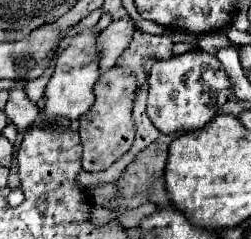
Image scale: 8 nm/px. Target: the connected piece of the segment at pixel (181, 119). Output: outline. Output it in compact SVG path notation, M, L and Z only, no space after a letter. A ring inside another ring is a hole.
M203 50L185 52L169 60L159 60L153 64L149 74L149 98L147 98L147 116L163 132L189 132L203 128L217 110L227 102L231 94L231 82L215 56L205 54Z

